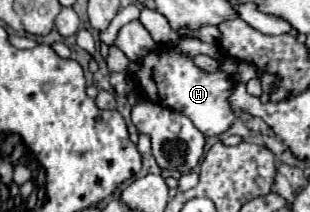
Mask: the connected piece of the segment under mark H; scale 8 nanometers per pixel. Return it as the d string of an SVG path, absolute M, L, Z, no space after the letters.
M156 48L142 60L142 68L138 76L134 78L138 86L142 86L148 100L154 100L166 108L172 108L176 112L186 114L194 126L204 136L216 136L230 128L236 114L230 110L226 98L230 96L234 82L224 72L212 72L206 74L198 70L192 62L192 58L180 56L174 48Z

